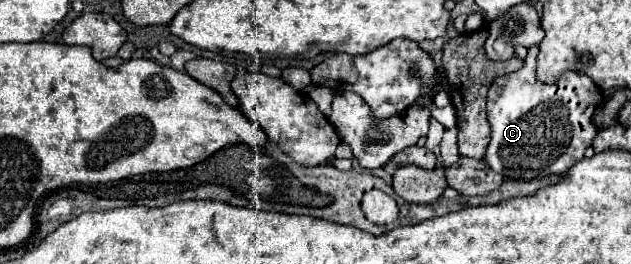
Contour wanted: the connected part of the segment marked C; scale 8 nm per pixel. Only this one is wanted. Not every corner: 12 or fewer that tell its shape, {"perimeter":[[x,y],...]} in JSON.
{"perimeter":[[525,66],[487,92],[485,162],[511,180],[567,172],[597,134],[589,76]]}

